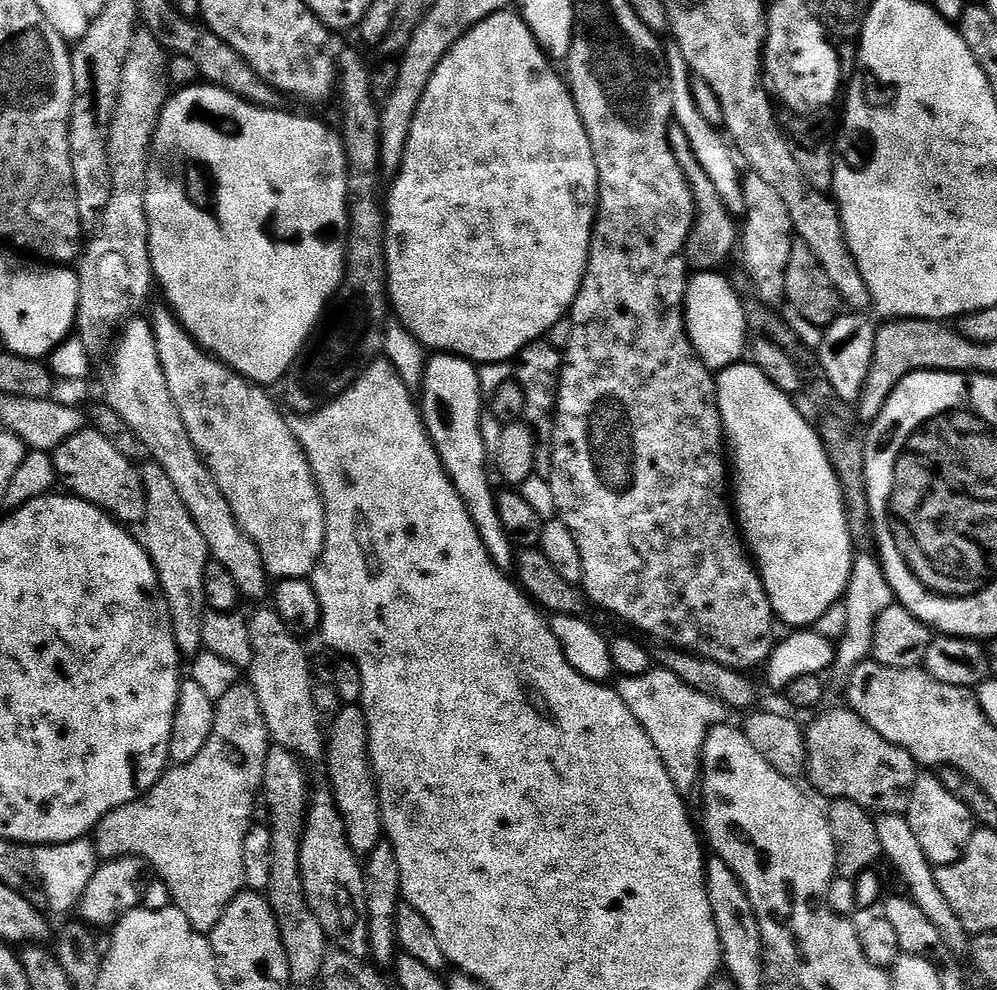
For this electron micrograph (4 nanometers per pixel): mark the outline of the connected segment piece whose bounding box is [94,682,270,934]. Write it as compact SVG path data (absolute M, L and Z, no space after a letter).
M238 682L230 690L226 690L226 694L222 694L222 698L215 701L215 705L216 713L210 730L210 738L206 738L206 746L202 746L202 750L198 750L198 755L190 758L190 762L169 767L161 776L160 781L149 792L139 796L134 802L130 802L126 806L118 806L110 814L106 814L94 829L94 847L97 857L101 861L117 860L123 856L140 857L151 871L153 868L164 879L164 884L168 887L169 894L172 895L171 903L179 908L182 914L186 914L186 918L194 926L196 932L205 934L211 933L212 927L216 925L221 918L221 914L224 913L224 907L245 887L244 843L248 840L248 827L252 824L252 811L256 808L256 796L258 800L258 793L261 791L264 782L264 767L270 747L268 727L264 721L264 715L260 713L260 703L255 690L247 683Z

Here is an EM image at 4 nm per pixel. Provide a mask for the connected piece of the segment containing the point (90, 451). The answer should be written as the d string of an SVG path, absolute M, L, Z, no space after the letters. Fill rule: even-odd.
M85 427L83 432L57 445L50 456L50 464L54 469L59 483L65 484L71 495L98 506L103 512L115 518L125 526L139 525L146 514L146 494L140 480L140 468L133 461L124 457L102 433L95 428Z

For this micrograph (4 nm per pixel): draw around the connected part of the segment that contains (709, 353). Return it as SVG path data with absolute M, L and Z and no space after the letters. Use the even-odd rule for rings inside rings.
M723 271L696 272L689 279L684 295L684 325L688 328L688 337L698 354L698 358L709 370L723 370L732 364L739 364L745 359L746 349L750 344L748 313L745 305L740 305L740 296L736 288L723 276Z

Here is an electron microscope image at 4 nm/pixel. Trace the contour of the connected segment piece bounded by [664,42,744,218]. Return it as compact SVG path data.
M675 42L665 43L664 56L668 59L668 89L672 95L672 119L675 124L682 126L686 138L690 138L690 147L694 149L694 154L698 157L702 170L706 170L706 174L709 175L710 182L714 182L714 187L717 188L726 210L731 216L743 217L744 186L737 153L734 151L733 145L726 139L725 133L717 125L706 122L706 118L702 118L698 106L695 105L692 93L693 73L689 69L680 47Z

